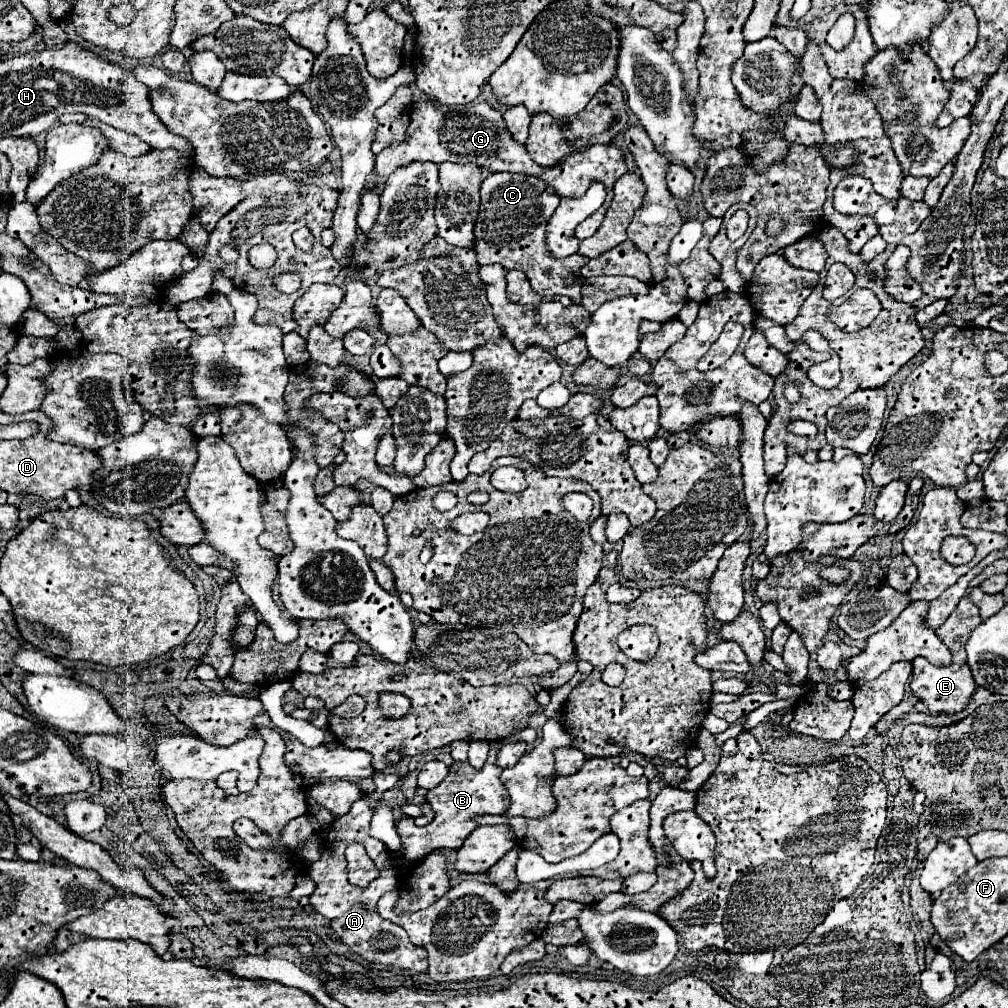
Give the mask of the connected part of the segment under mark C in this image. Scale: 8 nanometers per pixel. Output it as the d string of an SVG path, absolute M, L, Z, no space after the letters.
M495 172L489 174L483 184L481 184L481 210L475 222L475 252L477 252L477 262L483 264L495 264L499 262L505 270L523 270L525 276L531 282L531 288L539 296L553 296L553 294L565 294L569 296L575 304L581 302L581 284L583 278L579 274L581 266L589 262L585 260L555 260L551 258L551 252L547 250L545 244L545 226L551 214L559 206L559 196L551 190L551 186L545 186L543 180L535 176L523 176L523 174L511 174L511 172Z

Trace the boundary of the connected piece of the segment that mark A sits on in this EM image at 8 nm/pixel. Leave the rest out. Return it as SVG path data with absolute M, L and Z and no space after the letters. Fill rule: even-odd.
M373 772L373 780L375 780L375 790L371 793L371 796L367 800L359 800L351 806L351 810L341 816L339 820L335 820L333 824L333 830L329 834L329 840L323 848L323 854L317 862L313 862L309 866L309 876L315 880L317 884L317 890L315 894L311 896L311 906L315 912L319 912L321 916L325 916L329 922L331 922L331 928L333 932L337 934L337 938L349 946L355 954L359 954L363 960L367 962L379 962L379 964L391 964L391 966L397 966L397 968L405 968L405 970L411 970L411 972L425 972L427 970L427 952L419 946L415 946L409 938L407 938L407 932L389 922L389 920L383 920L379 916L379 912L375 912L375 904L377 900L385 894L385 892L391 892L391 890L397 890L397 876L395 876L395 870L389 866L391 862L391 854L389 850L383 846L383 842L375 840L369 836L369 822L373 816L373 802L379 797L383 796L383 793L390 790L395 786L397 782L397 776L393 772ZM351 842L359 842L367 848L367 854L369 858L377 864L379 868L379 878L375 878L369 886L365 888L359 888L359 886L349 886L349 880L347 880L347 862L345 862L345 846L351 844Z

